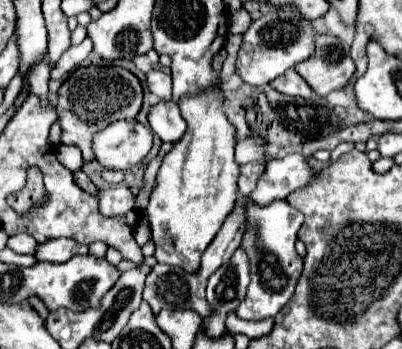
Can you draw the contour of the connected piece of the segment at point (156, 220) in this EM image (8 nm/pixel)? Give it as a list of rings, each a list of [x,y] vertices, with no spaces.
[[[208,86],[196,98],[182,98],[178,104],[188,122],[186,136],[164,156],[144,214],[152,226],[156,260],[196,272],[202,252],[234,210],[238,198],[238,164],[234,162],[234,128],[222,112],[220,90]]]

